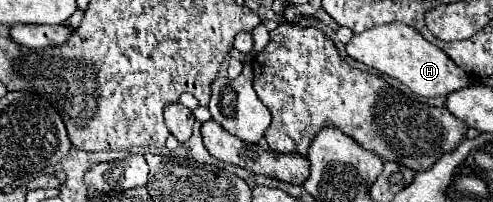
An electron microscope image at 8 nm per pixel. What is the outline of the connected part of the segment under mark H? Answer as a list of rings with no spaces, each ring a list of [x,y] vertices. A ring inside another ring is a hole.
[[[384,24],[362,34],[354,34],[352,40],[346,44],[346,50],[354,60],[360,60],[370,68],[376,68],[400,80],[414,94],[424,98],[448,96],[450,92],[472,84],[470,76],[460,66],[456,66],[444,50],[430,46],[430,42],[426,42],[412,26],[406,24]]]

